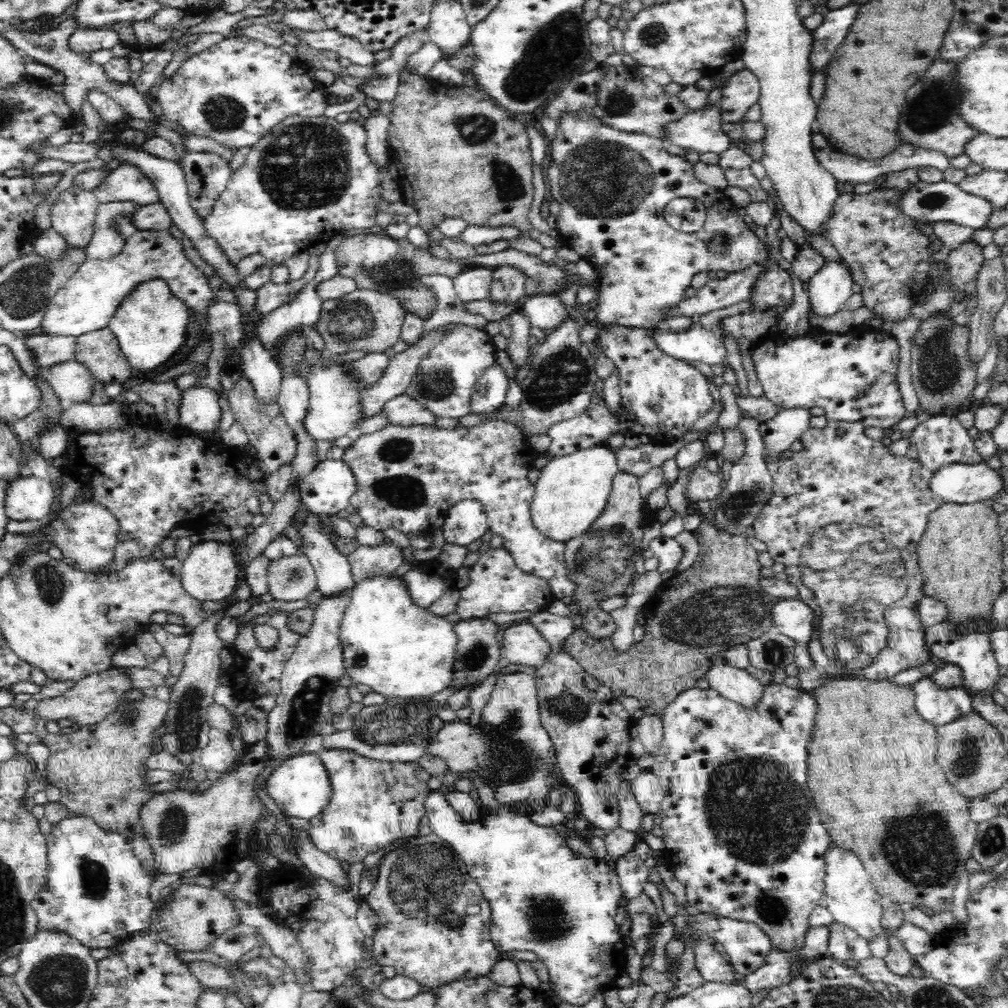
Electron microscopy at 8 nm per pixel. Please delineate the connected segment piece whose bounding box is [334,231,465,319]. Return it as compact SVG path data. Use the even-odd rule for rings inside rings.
M383 231L346 237L335 248L334 254L338 274L356 281L358 289L390 294L400 301L406 312L414 313L423 319L427 319L435 311L437 296L421 281L422 276L442 275L454 278L465 267L461 261L438 259L429 249L414 248L409 236L393 239Z

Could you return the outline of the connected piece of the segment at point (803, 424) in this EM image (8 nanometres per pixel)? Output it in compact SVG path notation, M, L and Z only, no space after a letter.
M779 409L772 420L759 423L764 441L766 457L779 457L796 440L800 440L805 430L810 428L810 409Z

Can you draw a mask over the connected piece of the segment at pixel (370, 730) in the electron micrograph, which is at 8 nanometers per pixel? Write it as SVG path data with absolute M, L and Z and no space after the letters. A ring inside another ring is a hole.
M430 697L406 700L387 698L385 704L363 708L354 716L351 728L322 736L324 749L354 750L370 759L382 762L416 762L426 753L426 744L446 722L438 718L440 707Z

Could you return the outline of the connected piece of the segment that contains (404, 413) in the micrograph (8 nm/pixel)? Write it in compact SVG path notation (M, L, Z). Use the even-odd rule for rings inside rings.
M406 393L389 400L384 404L382 411L393 425L435 425L436 415L430 410L415 402Z

